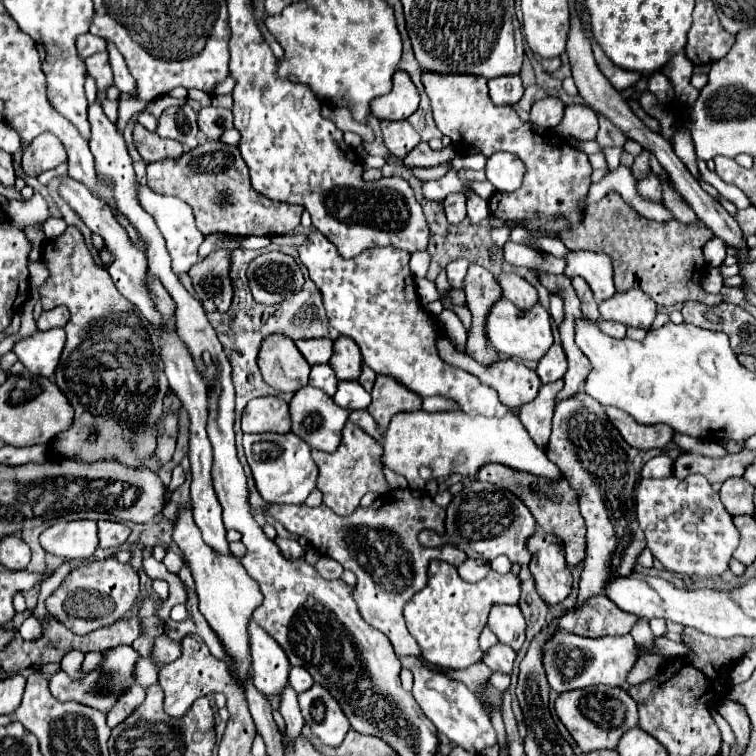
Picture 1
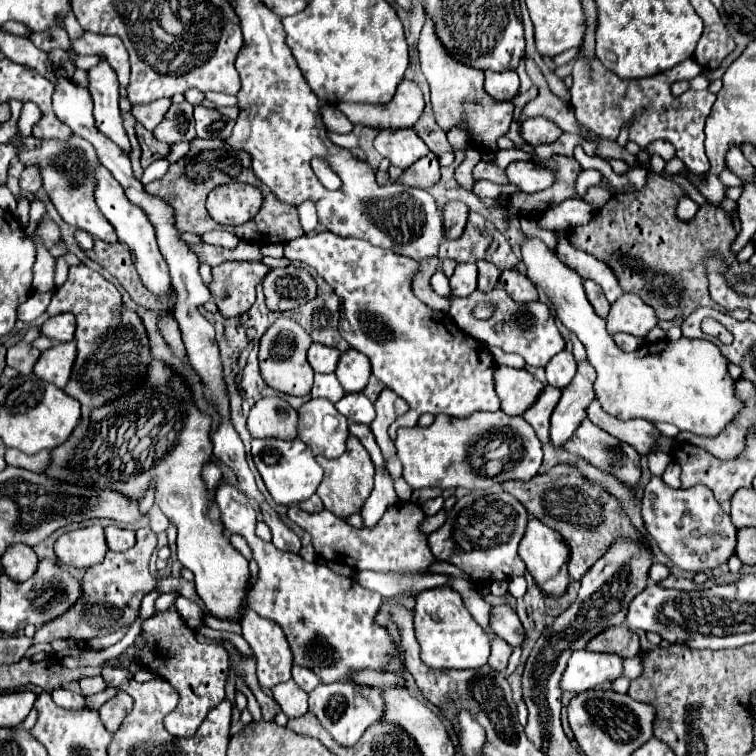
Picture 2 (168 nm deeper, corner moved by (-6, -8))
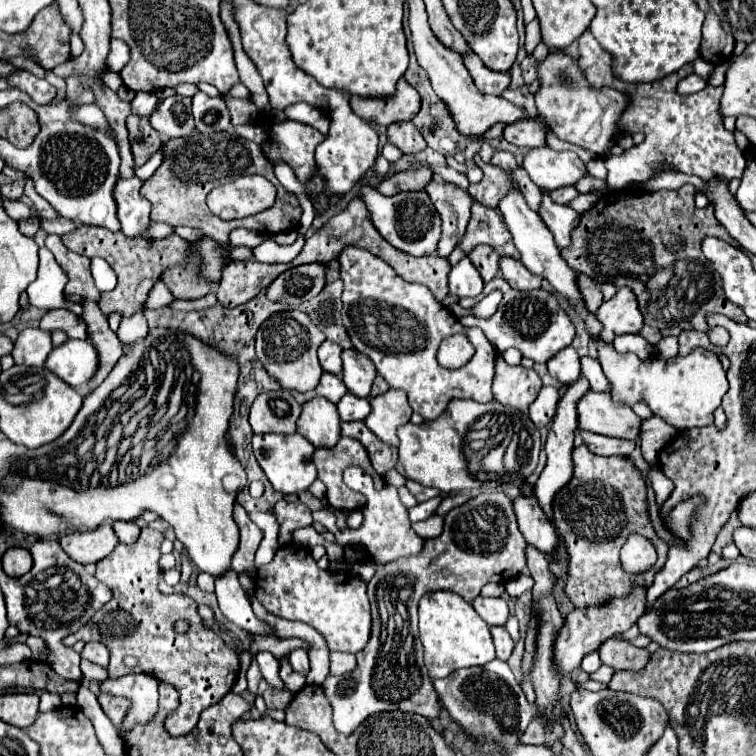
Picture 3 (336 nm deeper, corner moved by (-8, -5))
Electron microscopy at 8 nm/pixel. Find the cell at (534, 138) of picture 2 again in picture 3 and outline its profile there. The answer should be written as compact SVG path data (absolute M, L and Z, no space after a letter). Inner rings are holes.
M528 117L528 119L518 119L510 123L504 129L504 139L508 143L514 143L518 147L546 147L546 135L548 135L548 123L546 119L538 117Z

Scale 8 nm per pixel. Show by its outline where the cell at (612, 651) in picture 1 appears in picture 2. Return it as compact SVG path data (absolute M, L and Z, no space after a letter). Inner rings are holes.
M590 650L572 652L562 676L562 690L580 694L594 686L606 686L622 674L622 658Z

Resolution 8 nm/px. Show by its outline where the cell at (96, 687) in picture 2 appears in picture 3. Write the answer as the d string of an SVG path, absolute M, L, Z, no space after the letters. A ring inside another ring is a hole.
M126 675L118 679L106 679L100 683L100 691L112 695L124 695L132 705L120 729L120 737L138 723L146 723L158 709L158 679L150 675Z

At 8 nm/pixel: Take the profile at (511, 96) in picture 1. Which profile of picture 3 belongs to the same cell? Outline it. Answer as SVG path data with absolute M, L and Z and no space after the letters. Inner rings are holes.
M470 53L464 59L466 69L470 71L476 87L482 93L490 93L490 95L502 95L502 91L510 85L510 73L500 73L500 71L492 71L488 69L482 59L478 59L474 53Z

